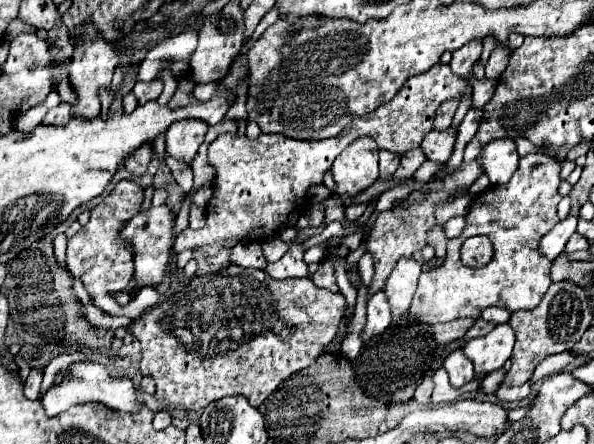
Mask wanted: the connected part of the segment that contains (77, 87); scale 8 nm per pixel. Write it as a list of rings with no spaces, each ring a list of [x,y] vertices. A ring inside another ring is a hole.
[[[87,26],[81,32],[81,36],[83,36],[83,44],[81,44],[81,48],[79,46],[75,48],[75,54],[71,58],[71,74],[69,74],[71,88],[73,88],[75,98],[77,98],[77,102],[73,104],[73,118],[91,120],[91,118],[97,118],[101,114],[99,90],[111,86],[111,76],[113,76],[113,70],[119,64],[119,60],[115,56],[113,46],[109,42],[101,40],[93,26]]]

